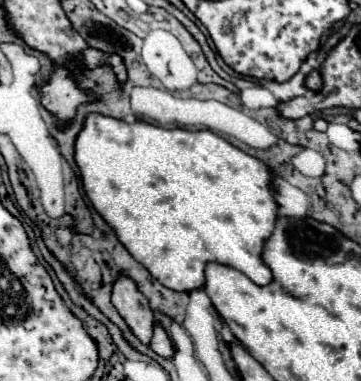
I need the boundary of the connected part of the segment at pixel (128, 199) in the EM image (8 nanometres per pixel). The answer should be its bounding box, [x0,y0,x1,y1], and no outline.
[76,113,278,293]

